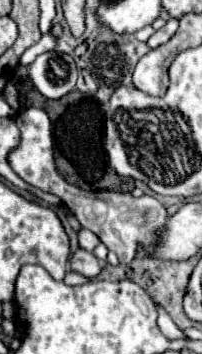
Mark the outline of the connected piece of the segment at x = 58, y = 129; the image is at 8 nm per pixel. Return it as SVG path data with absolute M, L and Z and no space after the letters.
M29 79L19 81L19 95L21 95L21 103L25 107L41 107L51 117L53 139L55 139L55 165L57 165L57 171L71 185L77 185L85 191L97 191L97 189L133 191L135 189L135 183L131 179L119 177L109 165L105 145L103 145L103 137L105 137L103 113L101 113L99 103L91 95L85 95L81 91L71 91L71 93L63 95L61 99L51 101L47 97L43 97L31 85Z

